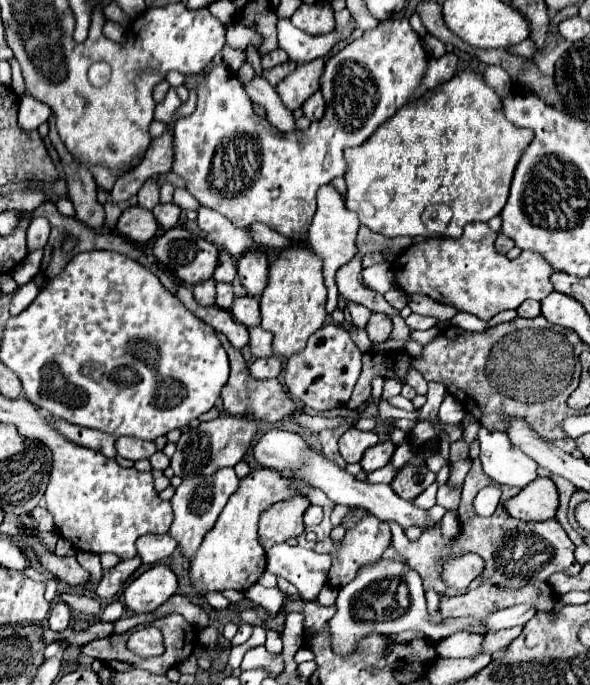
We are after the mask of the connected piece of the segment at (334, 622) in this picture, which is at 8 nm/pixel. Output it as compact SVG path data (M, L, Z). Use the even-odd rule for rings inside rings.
M379 558L371 564L361 566L355 580L349 582L345 588L339 588L339 598L335 606L337 606L337 614L329 620L329 634L333 640L333 650L341 656L351 654L355 644L371 632L391 636L391 634L411 630L411 632L423 632L429 640L439 642L461 630L469 630L473 634L487 634L487 632L497 632L503 628L521 626L521 624L527 624L537 614L537 608L533 604L517 604L517 606L499 610L495 614L489 614L485 620L463 616L463 618L449 618L445 622L433 622L425 606L421 576L415 570L411 570L407 564L399 560L391 560L391 558ZM403 584L407 586L407 592L409 592L409 606L403 606L397 598L397 592Z

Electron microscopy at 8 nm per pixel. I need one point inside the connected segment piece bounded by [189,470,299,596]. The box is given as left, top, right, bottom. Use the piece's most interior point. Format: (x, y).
(230, 558)

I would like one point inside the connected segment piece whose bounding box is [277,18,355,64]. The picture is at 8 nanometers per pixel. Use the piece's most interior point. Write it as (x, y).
(301, 47)

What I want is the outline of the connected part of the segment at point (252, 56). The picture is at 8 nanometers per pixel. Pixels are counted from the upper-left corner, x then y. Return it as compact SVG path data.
M252 45L246 48L247 61L253 66L256 76L261 76L263 68L261 66L261 57Z

